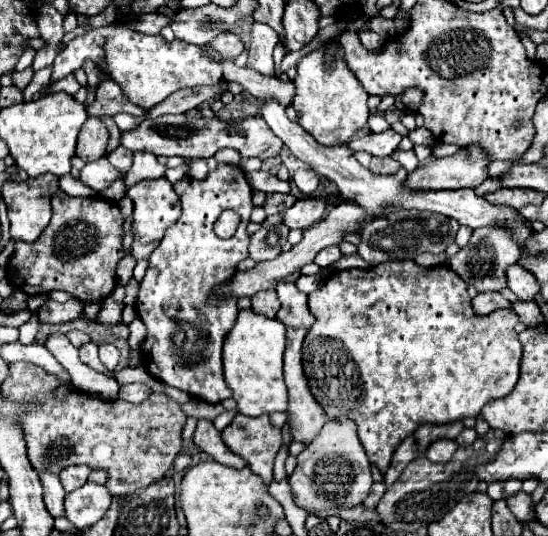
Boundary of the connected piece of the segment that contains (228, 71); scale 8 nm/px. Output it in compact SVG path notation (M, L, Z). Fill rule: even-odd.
M211 50L209 52L217 62L221 62L223 66L223 78L225 82L237 82L241 84L249 94L253 94L255 98L263 100L263 98L279 98L279 102L283 102L283 106L289 106L293 96L295 96L295 84L277 80L275 76L263 76L251 68L239 68L235 66L233 60L223 60L219 52Z

